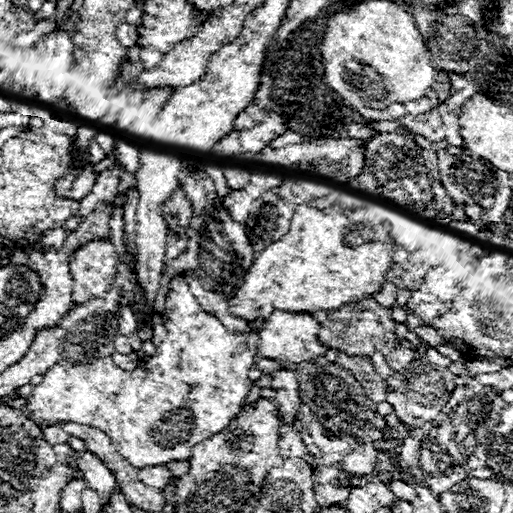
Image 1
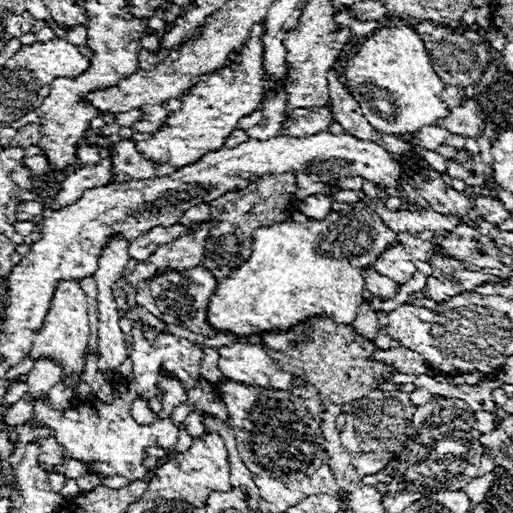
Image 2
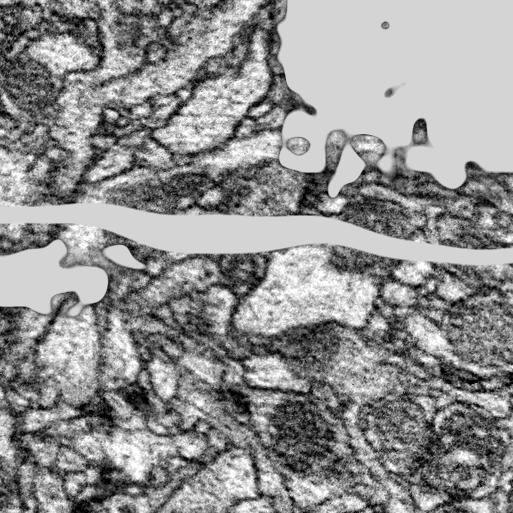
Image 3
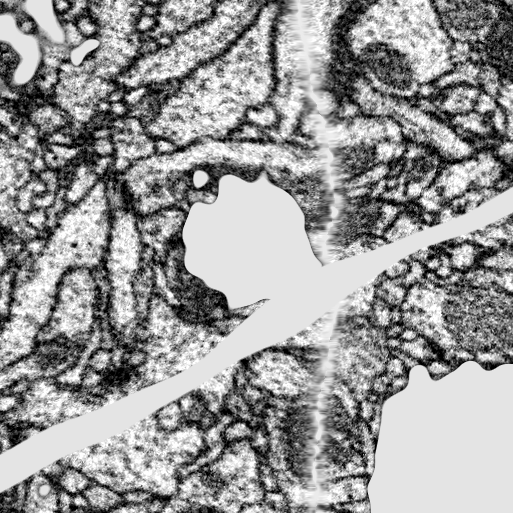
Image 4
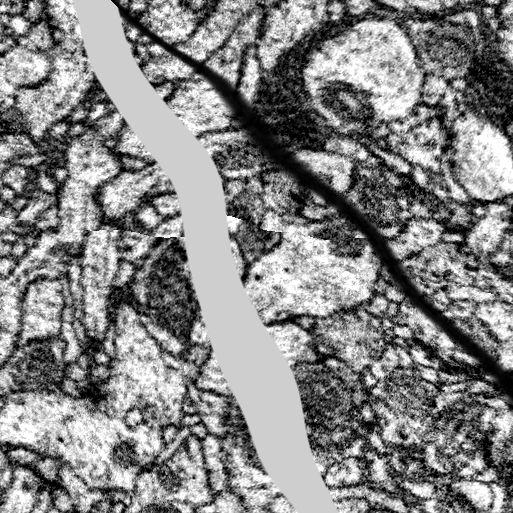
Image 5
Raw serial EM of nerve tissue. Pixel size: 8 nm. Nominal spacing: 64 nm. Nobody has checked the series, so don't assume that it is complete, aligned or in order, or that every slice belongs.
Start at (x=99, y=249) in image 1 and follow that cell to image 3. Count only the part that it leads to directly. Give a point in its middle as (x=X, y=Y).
(x=70, y=352)

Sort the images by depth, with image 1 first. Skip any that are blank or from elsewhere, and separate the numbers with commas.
1, 5, 4, 2, 3

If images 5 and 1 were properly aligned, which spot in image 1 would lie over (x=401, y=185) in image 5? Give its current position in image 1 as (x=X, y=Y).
(x=428, y=163)

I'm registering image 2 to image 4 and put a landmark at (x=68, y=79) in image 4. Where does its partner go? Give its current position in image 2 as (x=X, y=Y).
(x=61, y=94)

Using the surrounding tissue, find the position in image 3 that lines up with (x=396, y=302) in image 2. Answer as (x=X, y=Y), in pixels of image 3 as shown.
(x=409, y=305)

